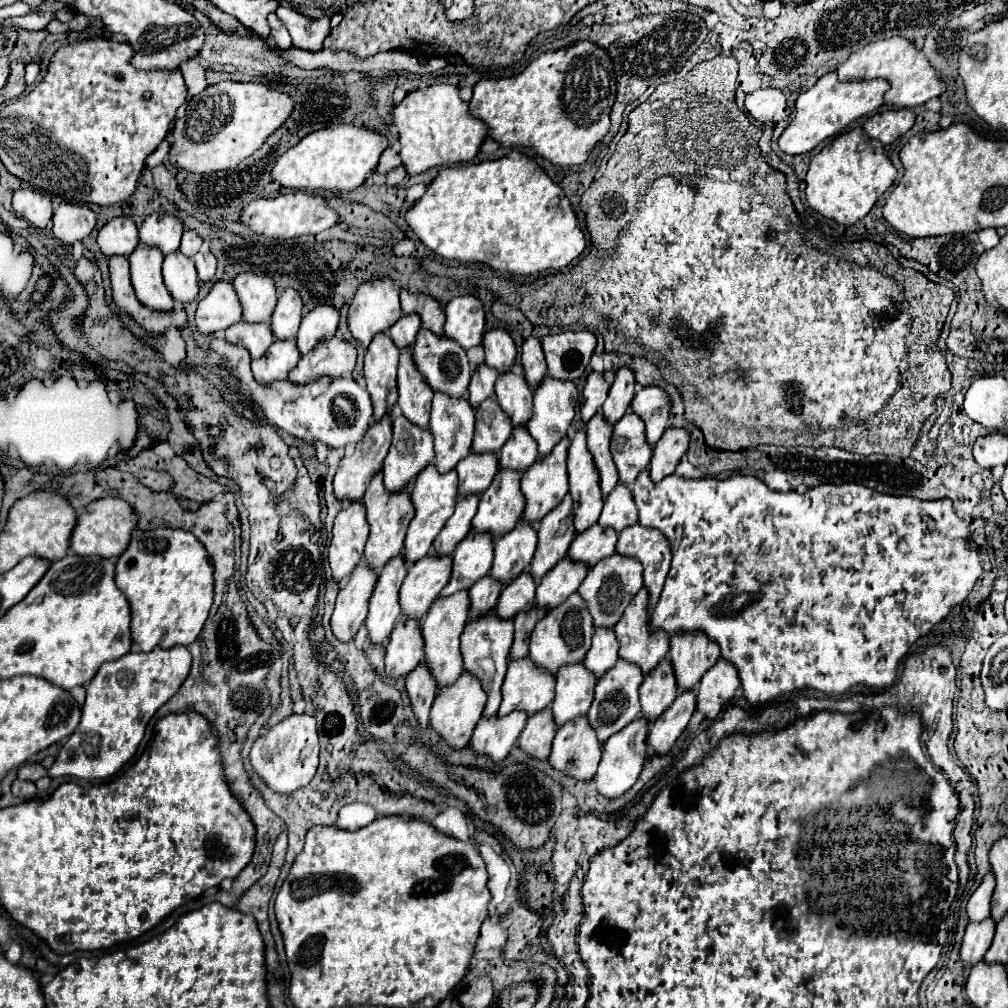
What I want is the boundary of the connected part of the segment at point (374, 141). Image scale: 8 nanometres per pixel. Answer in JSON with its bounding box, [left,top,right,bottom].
[272,125,388,191]

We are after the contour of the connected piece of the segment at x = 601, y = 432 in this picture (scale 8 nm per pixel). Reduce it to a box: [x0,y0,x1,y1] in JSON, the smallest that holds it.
[586,413,616,497]

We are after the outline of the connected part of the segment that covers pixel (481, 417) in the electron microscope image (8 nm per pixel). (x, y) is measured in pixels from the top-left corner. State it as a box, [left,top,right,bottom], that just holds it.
[472,399,512,455]

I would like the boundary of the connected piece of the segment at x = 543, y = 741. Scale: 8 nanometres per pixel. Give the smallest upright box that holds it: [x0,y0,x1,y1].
[518,711,556,761]

